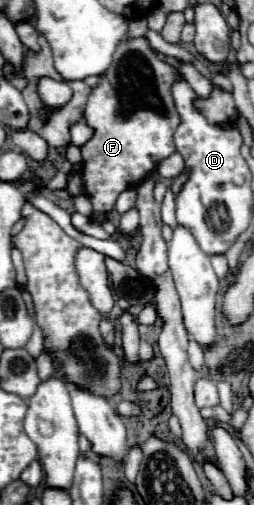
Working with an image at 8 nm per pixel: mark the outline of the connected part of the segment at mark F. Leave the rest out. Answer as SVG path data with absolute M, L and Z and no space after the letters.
M145 38L119 42L111 68L99 78L101 78L101 84L97 88L93 88L93 92L87 100L85 112L83 112L87 126L93 128L93 136L91 136L91 140L87 140L81 146L81 154L83 154L81 174L85 180L85 194L93 204L93 220L111 212L115 208L117 196L123 190L129 190L129 188L135 188L137 184L141 184L157 168L157 164L163 158L167 158L175 152L173 132L177 130L177 124L181 122L181 118L177 116L177 110L173 104L171 86L177 80L183 80L181 72L177 72L177 68L169 66L167 62L163 62L149 48Z

